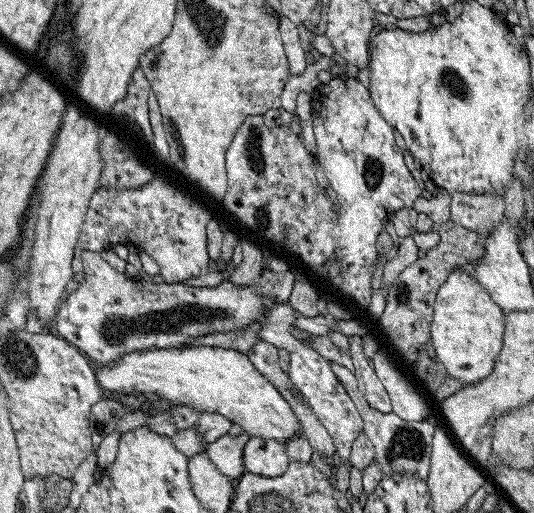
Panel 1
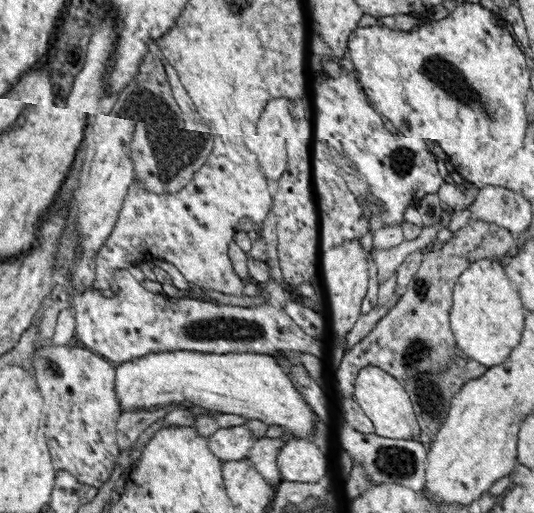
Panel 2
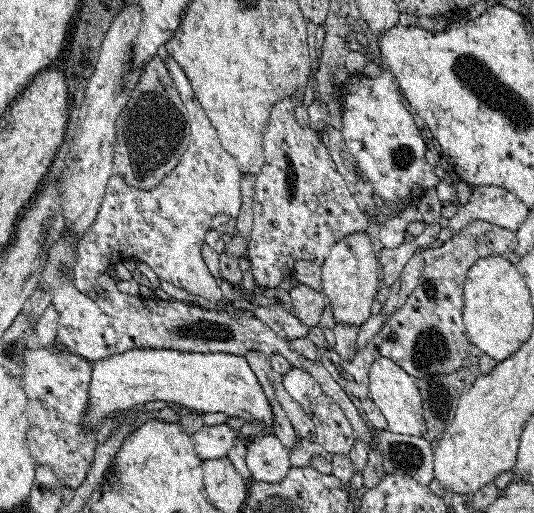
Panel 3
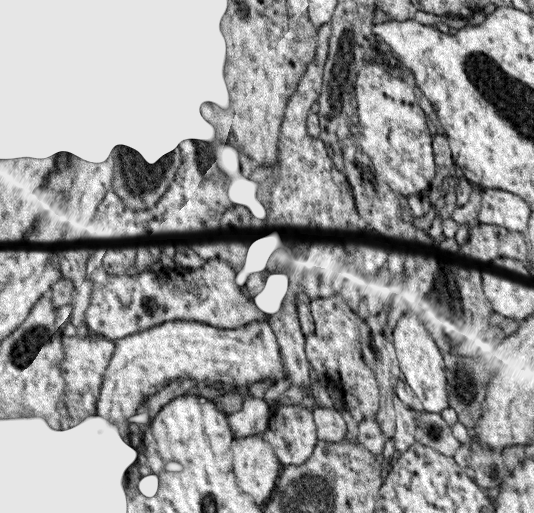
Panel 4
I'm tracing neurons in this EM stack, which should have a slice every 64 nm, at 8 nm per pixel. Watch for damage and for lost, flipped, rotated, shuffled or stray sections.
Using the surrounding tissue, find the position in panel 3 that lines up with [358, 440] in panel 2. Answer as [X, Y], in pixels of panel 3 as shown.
[368, 436]

